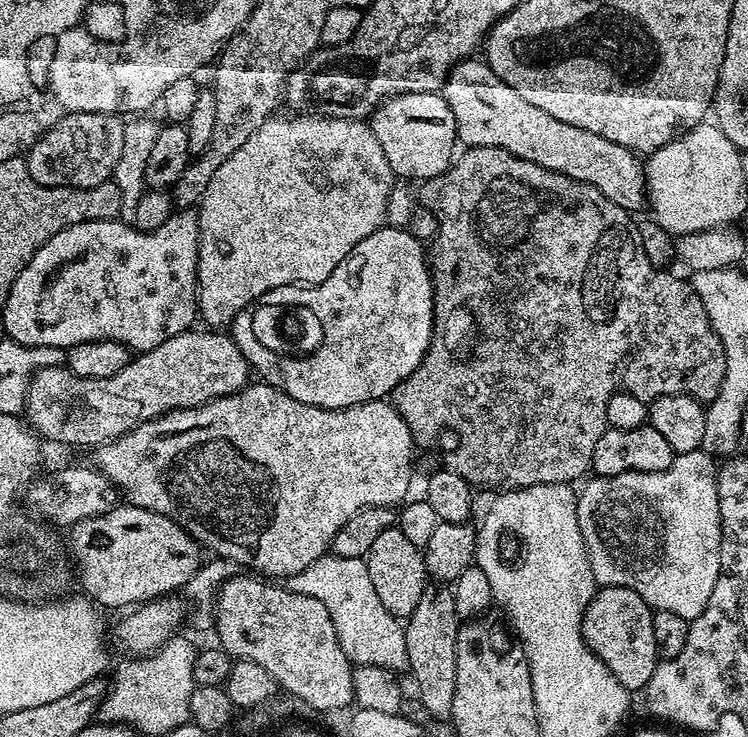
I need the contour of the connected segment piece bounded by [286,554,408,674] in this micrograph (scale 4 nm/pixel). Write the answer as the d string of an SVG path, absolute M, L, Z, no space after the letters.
M325 554L306 570L287 577L286 587L292 592L318 598L322 606L330 613L330 622L338 634L338 642L353 665L362 667L382 667L395 674L408 672L408 655L404 624L382 606L370 582L370 570L367 559L342 558Z

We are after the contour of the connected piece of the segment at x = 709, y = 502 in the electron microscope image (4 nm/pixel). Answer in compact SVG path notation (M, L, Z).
M703 450L679 453L673 459L672 464L661 472L627 472L618 476L596 476L589 479L588 485L578 496L576 513L579 516L580 529L586 537L588 545L588 557L592 573L597 585L609 588L610 586L622 586L637 592L647 602L649 608L661 612L670 610L670 614L678 614L678 618L686 618L691 622L706 610L706 602L710 602L710 594L714 594L714 586L718 582L722 571L720 566L720 547L722 546L722 522L720 521L720 499L718 498L718 486L716 485L717 461Z

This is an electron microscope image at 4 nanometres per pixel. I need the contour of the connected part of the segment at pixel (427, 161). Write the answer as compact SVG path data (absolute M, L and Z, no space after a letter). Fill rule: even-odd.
M401 92L400 95L383 101L382 106L372 113L370 127L374 138L378 138L378 146L382 146L382 154L386 154L386 162L390 162L393 173L397 177L405 176L408 180L416 180L415 182L432 180L442 175L452 163L454 153L458 148L454 114L440 92L427 92L426 94Z

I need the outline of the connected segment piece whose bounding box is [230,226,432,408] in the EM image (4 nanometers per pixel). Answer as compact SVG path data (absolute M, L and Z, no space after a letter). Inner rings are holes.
M381 226L374 234L370 234L370 238L362 238L362 242L358 242L358 246L354 246L352 253L344 259L344 263L339 264L330 274L330 278L326 278L321 284L306 286L306 294L308 294L308 310L314 314L314 326L310 332L302 334L302 340L310 340L310 348L298 350L298 352L274 352L268 354L268 350L262 350L262 344L256 340L252 328L254 328L254 310L255 304L246 305L237 316L232 317L230 325L230 335L233 342L242 350L242 354L254 369L261 381L272 387L282 390L290 398L294 398L298 402L306 402L310 406L318 406L319 408L353 408L356 404L364 404L368 400L383 400L389 394L395 392L396 387L400 385L400 381L404 380L410 374L414 374L414 370L422 362L422 358L426 354L426 350L432 341L432 274L430 271L429 261L426 259L426 248L421 241L416 240L403 228L390 228ZM276 358L282 360L306 360L300 364L282 364Z

